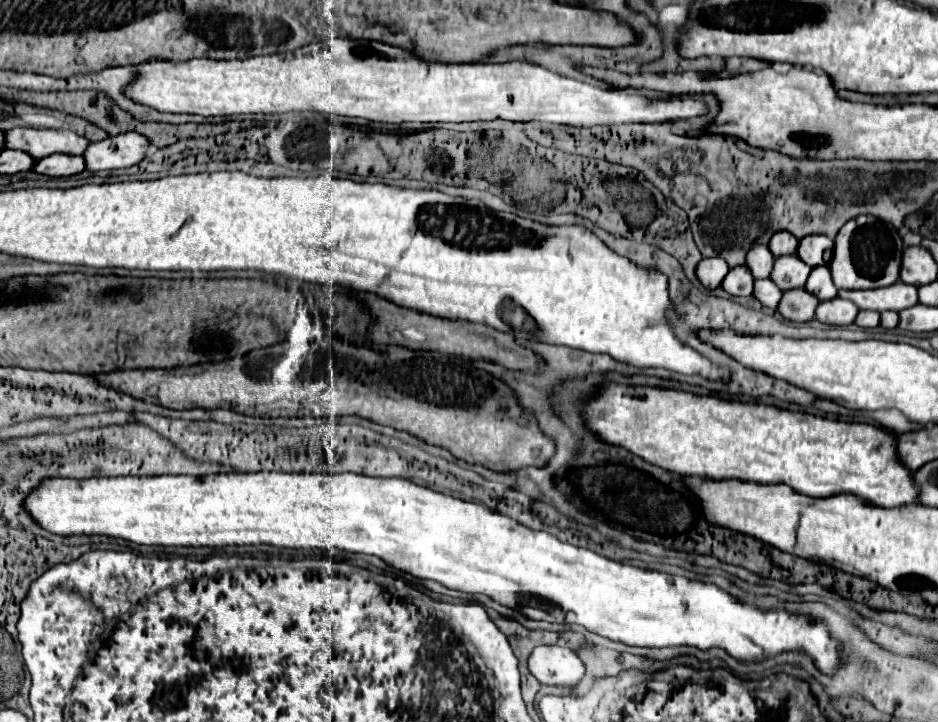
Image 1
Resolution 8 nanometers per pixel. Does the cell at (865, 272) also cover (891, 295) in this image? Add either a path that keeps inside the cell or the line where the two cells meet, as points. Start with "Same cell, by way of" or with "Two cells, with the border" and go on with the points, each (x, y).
Two cells, with the border (839, 289), (869, 290), (890, 286), (890, 284), (894, 284), (894, 282), (899, 281)

